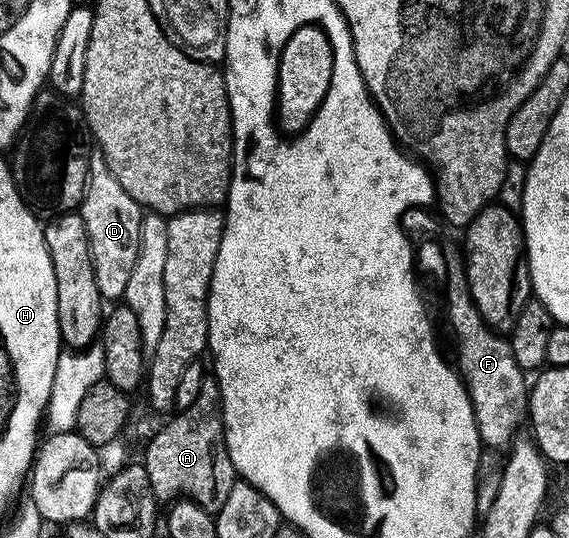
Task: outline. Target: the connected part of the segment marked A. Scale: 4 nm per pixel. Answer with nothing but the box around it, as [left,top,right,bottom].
[143,379,239,515]

